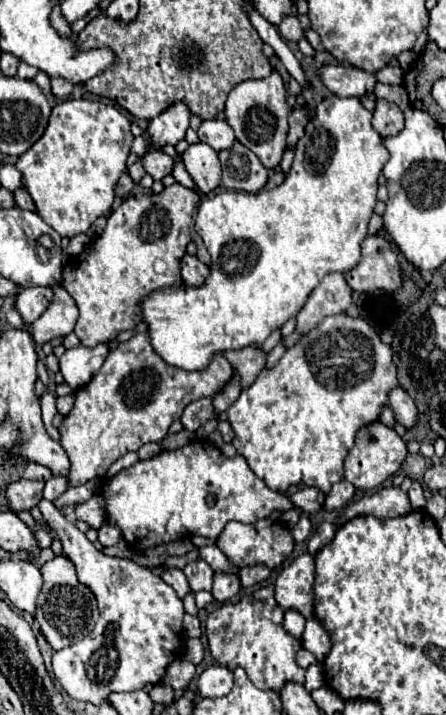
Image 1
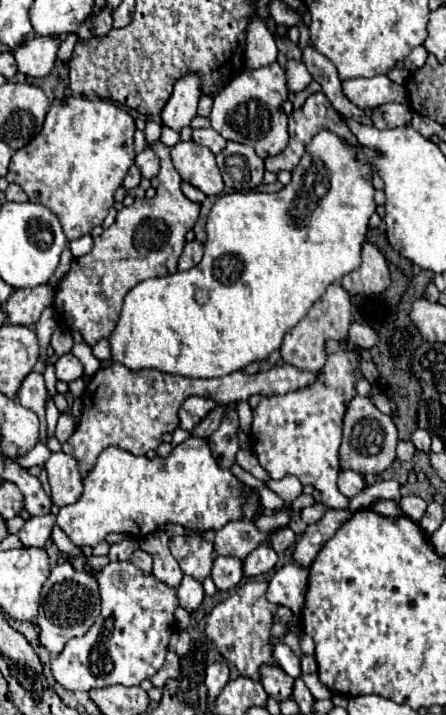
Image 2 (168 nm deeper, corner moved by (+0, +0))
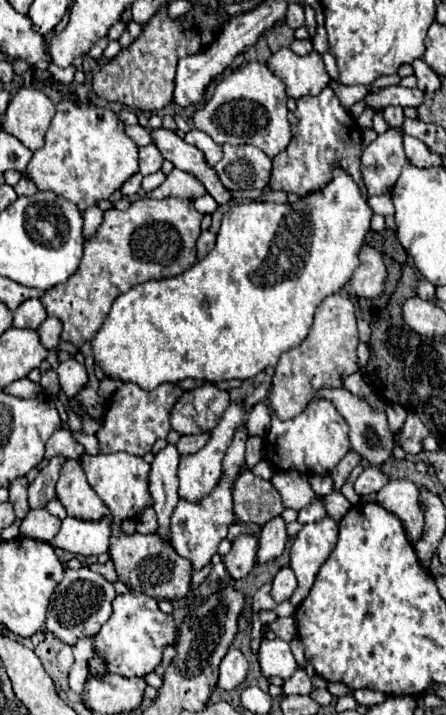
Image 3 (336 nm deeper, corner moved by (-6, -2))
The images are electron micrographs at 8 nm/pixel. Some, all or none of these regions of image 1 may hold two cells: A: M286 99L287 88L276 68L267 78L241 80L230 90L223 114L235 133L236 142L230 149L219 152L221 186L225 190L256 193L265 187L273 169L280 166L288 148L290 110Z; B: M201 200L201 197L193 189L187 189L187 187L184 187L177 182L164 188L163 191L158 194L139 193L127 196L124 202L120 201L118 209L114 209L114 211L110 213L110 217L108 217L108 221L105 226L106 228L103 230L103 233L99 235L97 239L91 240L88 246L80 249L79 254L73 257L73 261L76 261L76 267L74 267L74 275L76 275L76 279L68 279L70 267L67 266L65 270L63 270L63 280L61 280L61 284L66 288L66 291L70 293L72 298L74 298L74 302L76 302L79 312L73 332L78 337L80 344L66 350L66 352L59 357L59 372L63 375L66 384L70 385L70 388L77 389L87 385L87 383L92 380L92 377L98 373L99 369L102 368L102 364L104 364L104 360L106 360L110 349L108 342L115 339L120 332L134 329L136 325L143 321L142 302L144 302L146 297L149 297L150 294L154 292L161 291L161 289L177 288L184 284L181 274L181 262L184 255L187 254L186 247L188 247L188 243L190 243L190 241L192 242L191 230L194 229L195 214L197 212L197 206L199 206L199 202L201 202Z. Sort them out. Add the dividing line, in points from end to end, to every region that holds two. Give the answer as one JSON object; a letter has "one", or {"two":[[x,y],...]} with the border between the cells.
{"A":{"two":[[236,140],[247,147],[270,172]]},"B":{"two":[[107,342],[100,341],[93,346],[80,344]]}}

